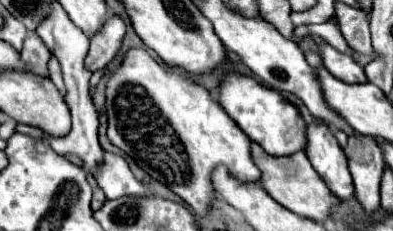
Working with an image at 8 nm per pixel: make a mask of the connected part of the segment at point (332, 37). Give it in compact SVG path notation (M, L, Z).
M331 22L309 24L309 26L297 26L297 28L293 30L293 36L295 36L295 38L305 38L307 34L313 34L313 36L323 38L327 44L331 44L331 46L333 46L337 52L341 52L341 54L349 54L349 52L351 52L351 48L349 48L349 44L345 42L345 38L343 38L339 26L335 26L335 24L331 24Z

